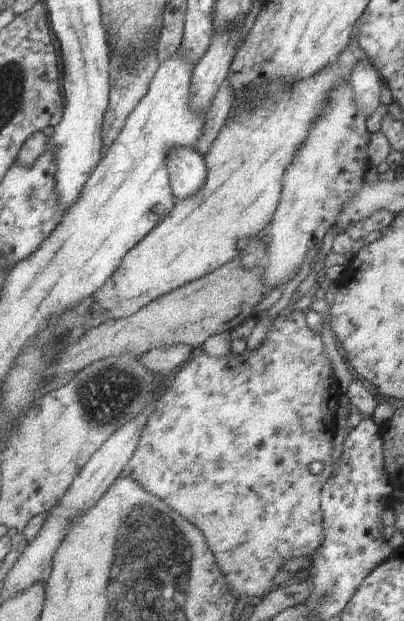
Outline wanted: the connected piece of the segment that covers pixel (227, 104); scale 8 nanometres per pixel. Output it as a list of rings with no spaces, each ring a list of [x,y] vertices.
[[[227,81],[217,94],[217,99],[213,102],[211,111],[206,117],[206,134],[201,137],[201,142],[196,147],[203,156],[207,157],[212,145],[220,136],[221,130],[226,126],[230,113],[234,108],[236,93],[231,83]]]

